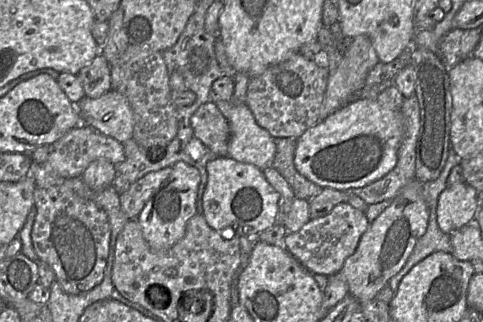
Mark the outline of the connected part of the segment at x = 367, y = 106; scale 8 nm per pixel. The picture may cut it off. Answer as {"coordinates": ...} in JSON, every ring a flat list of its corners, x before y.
{"coordinates":[[360,98,297,138,294,166,301,175,322,188,341,191,360,188,382,178,395,167,403,134,400,111,383,107,376,98]]}

